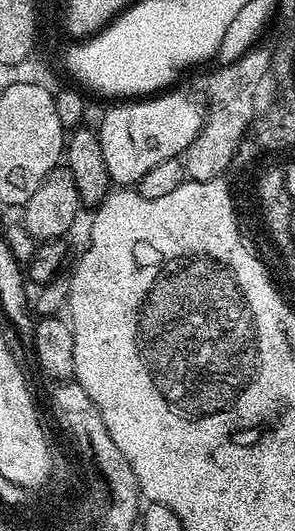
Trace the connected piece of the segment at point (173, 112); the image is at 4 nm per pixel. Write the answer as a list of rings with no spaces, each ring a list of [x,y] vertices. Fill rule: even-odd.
[[[173,91],[117,102],[108,109],[97,137],[103,146],[107,174],[114,185],[136,185],[147,170],[152,170],[159,162],[178,159],[191,142],[195,142],[203,123],[202,105],[200,108],[191,97]]]

